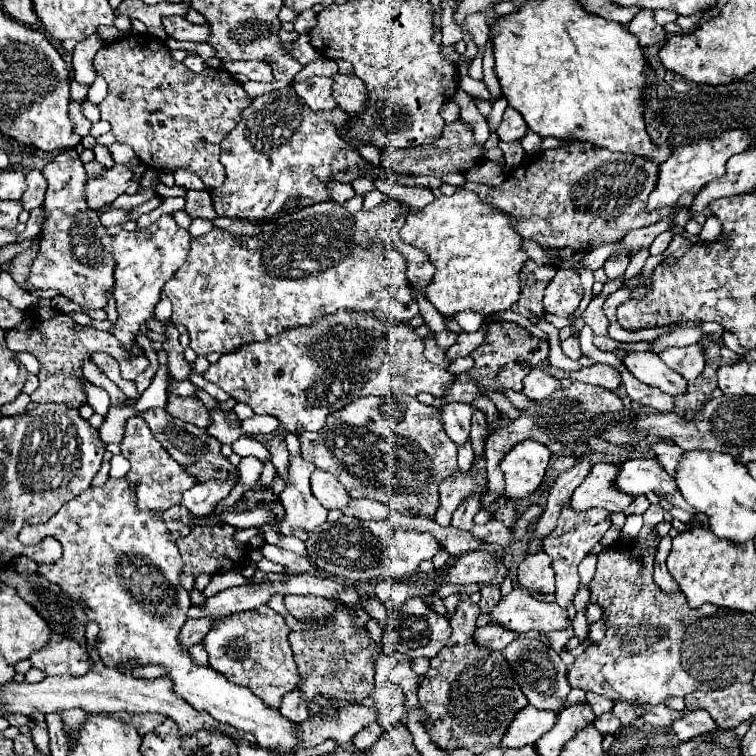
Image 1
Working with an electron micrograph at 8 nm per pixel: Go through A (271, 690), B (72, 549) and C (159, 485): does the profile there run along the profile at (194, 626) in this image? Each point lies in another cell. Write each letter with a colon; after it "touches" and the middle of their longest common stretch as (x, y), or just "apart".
A: touches (208, 631)
B: touches (179, 636)
C: apart

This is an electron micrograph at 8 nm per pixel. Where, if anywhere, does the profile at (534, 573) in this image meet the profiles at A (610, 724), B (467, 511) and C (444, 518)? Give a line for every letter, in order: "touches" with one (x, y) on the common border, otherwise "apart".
A: apart
B: apart
C: apart

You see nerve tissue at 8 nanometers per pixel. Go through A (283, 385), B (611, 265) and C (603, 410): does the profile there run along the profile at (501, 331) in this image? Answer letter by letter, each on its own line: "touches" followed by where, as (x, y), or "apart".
A: touches (445, 388)
B: apart
C: touches (512, 391)

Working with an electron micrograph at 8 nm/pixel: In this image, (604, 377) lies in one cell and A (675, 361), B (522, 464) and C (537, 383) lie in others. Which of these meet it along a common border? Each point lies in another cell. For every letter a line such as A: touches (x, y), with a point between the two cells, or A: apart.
A: apart
B: apart
C: touches (554, 375)

